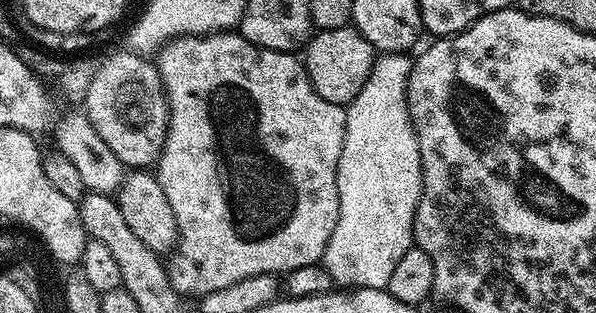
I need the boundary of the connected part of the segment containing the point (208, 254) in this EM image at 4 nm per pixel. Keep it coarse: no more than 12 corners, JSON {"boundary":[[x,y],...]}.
{"boundary":[[233,30],[157,52],[201,297],[317,264],[345,110]]}

